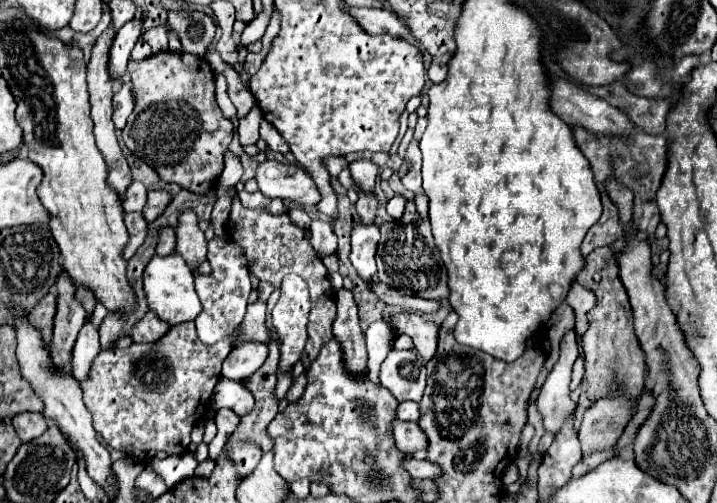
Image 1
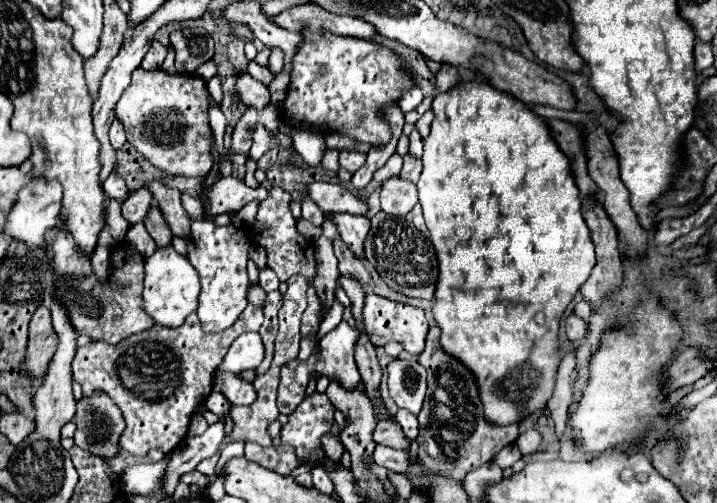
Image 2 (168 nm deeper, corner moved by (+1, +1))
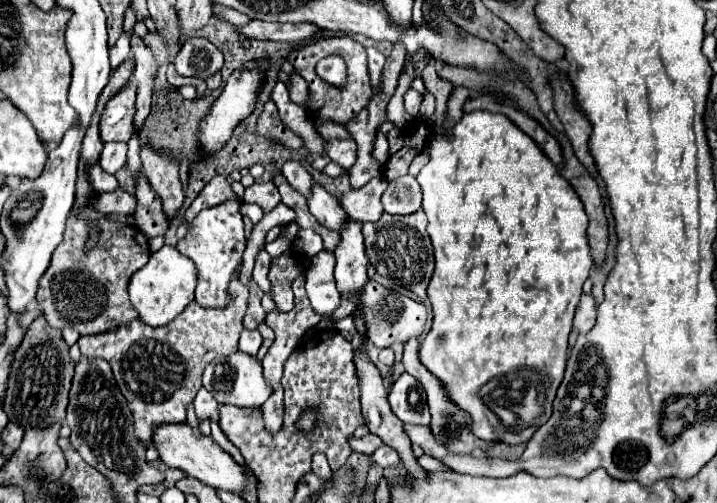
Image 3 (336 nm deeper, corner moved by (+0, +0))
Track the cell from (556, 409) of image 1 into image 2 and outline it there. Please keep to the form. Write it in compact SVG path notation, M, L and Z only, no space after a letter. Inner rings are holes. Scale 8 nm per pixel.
M569 314L565 320L565 330L567 330L567 338L585 338L587 324L575 314Z

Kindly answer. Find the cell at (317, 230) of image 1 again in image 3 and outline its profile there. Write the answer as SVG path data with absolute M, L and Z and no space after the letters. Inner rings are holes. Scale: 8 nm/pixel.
M288 161L284 167L282 167L282 175L286 177L286 181L302 195L302 197L310 197L312 195L312 187L314 187L314 181L312 181L312 175L298 163L298 161Z

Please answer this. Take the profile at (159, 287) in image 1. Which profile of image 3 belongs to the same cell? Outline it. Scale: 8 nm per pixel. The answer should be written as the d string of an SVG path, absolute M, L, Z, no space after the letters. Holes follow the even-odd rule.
M164 245L160 251L150 255L150 261L132 275L130 279L130 301L146 325L168 325L188 303L194 301L196 289L196 265L188 257L180 255L176 247Z

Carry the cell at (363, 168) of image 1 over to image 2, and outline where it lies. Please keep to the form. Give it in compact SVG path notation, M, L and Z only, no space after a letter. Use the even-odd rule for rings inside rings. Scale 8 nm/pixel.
M341 150L341 152L339 152L339 164L341 164L345 170L355 172L355 170L359 170L359 168L365 164L365 154Z

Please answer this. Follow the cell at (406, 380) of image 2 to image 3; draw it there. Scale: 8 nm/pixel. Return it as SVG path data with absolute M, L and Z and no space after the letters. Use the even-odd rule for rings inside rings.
M402 373L388 393L392 411L404 421L414 425L428 425L430 413L426 405L426 395L422 383L410 373Z

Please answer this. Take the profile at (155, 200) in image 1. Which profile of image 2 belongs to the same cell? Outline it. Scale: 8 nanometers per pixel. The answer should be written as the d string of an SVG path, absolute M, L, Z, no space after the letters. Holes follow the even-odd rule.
M139 188L121 204L121 214L129 224L141 222L145 218L147 210L151 208L151 202L153 202L151 192L147 188Z

